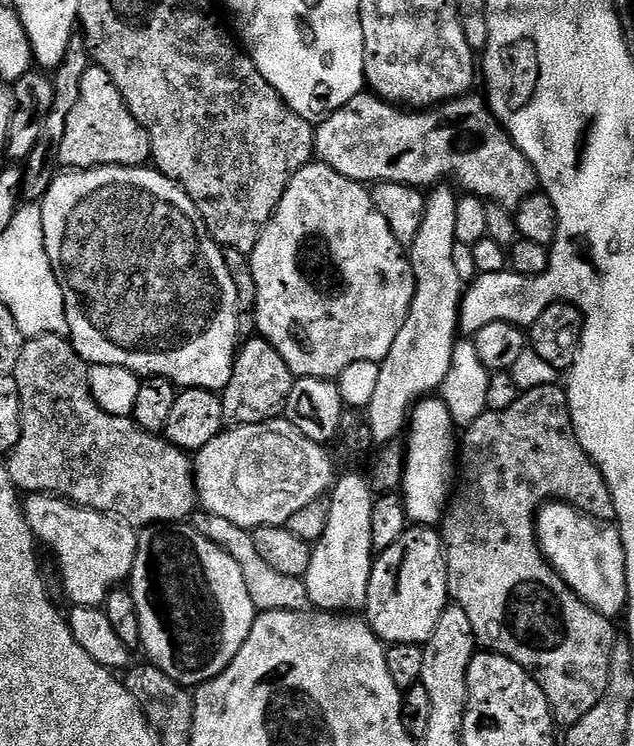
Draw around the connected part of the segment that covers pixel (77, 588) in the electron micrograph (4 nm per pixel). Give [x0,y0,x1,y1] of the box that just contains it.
[23,494,137,608]

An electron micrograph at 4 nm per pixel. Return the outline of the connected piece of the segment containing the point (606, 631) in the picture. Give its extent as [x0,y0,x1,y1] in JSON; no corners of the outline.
[442,383,618,726]

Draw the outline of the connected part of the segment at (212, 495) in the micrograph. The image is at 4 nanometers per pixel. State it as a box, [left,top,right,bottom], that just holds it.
[194,418,333,530]

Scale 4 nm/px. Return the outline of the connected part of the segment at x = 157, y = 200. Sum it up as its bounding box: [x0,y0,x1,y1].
[39,166,238,393]

